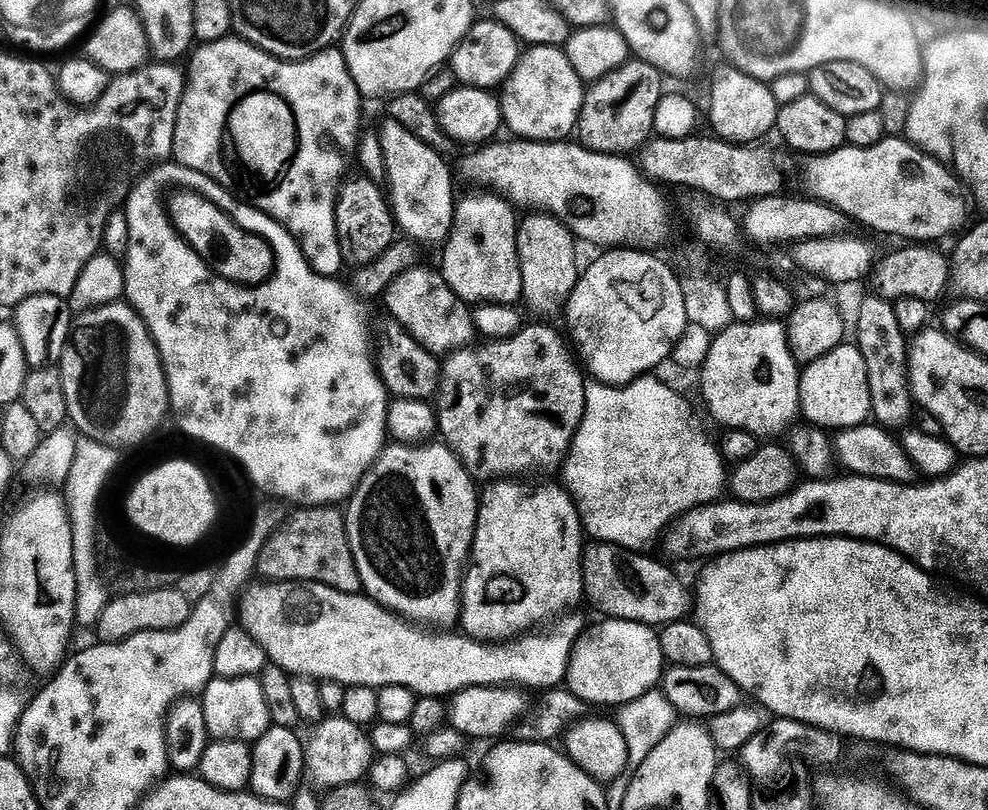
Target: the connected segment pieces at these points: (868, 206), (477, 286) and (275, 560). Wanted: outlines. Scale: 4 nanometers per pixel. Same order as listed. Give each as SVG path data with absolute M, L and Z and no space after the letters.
M896 134L889 135L877 144L868 144L865 148L845 146L835 148L822 156L811 157L807 161L811 195L835 208L847 219L849 216L850 219L857 220L858 223L865 224L866 227L873 228L884 236L901 236L904 242L936 242L932 240L954 235L960 227L963 229L969 223L969 189L943 159L937 159L917 148L911 139L899 140L899 138L900 136Z
M480 190L477 196L461 195L456 201L456 223L443 245L444 261L438 265L444 280L469 306L521 303L524 295L518 258L517 209L504 196Z
M304 506L299 510L266 542L256 564L257 573L278 584L321 584L339 592L359 593L360 575L350 550L345 513L336 506Z

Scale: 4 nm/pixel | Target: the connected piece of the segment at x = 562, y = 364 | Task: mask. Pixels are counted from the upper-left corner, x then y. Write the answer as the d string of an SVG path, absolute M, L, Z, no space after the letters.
M532 324L521 327L508 340L489 340L487 342L476 342L471 346L461 347L448 353L440 369L440 384L437 386L434 395L434 407L436 409L436 423L439 435L443 443L455 452L468 473L477 481L491 482L497 478L510 478L515 474L524 474L530 468L556 468L563 465L568 451L572 449L572 439L576 436L576 431L580 428L580 423L584 417L584 407L586 406L586 379L573 349L566 343L565 337L555 332L552 328L547 328L544 324Z

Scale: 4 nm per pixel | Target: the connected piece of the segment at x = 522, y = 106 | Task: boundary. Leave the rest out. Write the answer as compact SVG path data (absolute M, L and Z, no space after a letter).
M529 47L521 55L511 76L514 77L514 86L524 82L524 88L512 88L507 79L498 99L503 123L513 132L513 137L521 140L560 142L571 137L568 136L571 132L573 135L577 131L586 84L578 78L574 66L570 66L570 58L563 47Z

